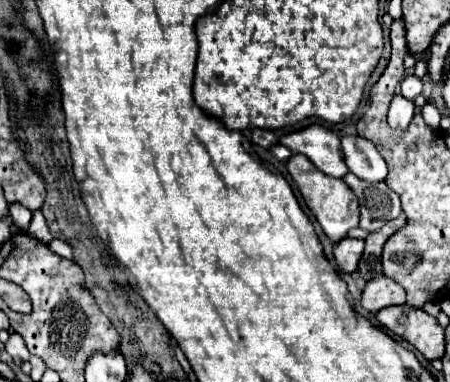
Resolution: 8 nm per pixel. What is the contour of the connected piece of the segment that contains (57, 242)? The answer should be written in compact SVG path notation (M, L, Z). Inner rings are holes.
M53 239L53 241L49 243L49 247L51 247L51 251L53 251L55 255L59 255L59 257L67 257L67 259L73 259L71 247L69 247L65 241L61 241L61 239Z

